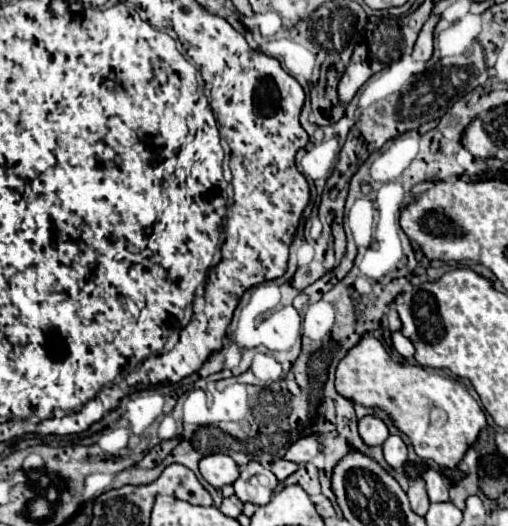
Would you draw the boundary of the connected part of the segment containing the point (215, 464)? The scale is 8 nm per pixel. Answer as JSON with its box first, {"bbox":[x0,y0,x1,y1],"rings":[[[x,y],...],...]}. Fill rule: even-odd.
{"bbox":[200,454,240,488],"rings":[[[214,454],[200,460],[200,474],[214,488],[222,488],[226,484],[234,484],[240,470],[238,464],[226,454]]]}

